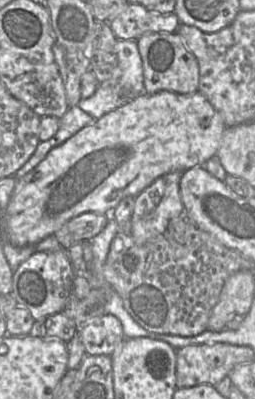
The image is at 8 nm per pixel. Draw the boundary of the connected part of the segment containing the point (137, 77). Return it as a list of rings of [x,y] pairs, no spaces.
[[[117,40],[118,65],[112,77],[77,106],[95,120],[129,103],[144,92],[143,62],[136,40]]]

